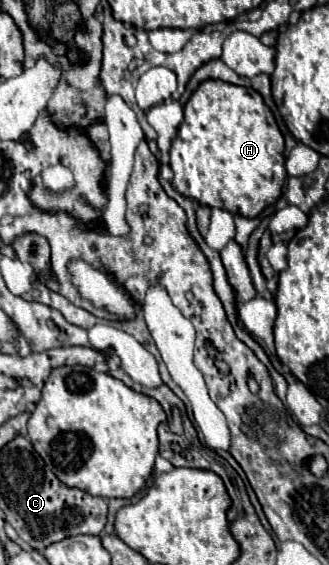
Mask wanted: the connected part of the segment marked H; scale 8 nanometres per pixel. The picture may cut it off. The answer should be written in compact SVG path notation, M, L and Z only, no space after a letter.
M207 80L191 94L185 104L185 118L171 146L171 170L175 174L173 188L199 204L229 210L245 218L259 216L267 206L275 204L285 186L285 144L283 134L273 118L273 112L265 106L259 92L245 86L235 86L223 80Z

